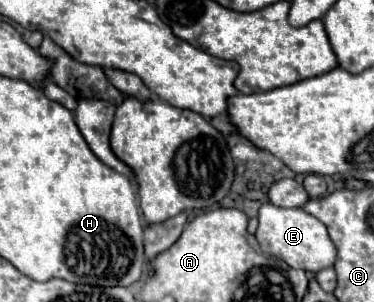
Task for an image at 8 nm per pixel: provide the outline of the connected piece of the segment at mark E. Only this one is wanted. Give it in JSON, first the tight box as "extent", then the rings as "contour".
{"extent":[256,203,336,273],"contour":[[[264,203],[258,213],[258,231],[256,239],[260,249],[276,259],[286,261],[294,269],[318,273],[324,267],[332,267],[336,261],[336,245],[332,243],[326,227],[314,215],[308,215],[302,209],[284,209],[272,203]]]}

